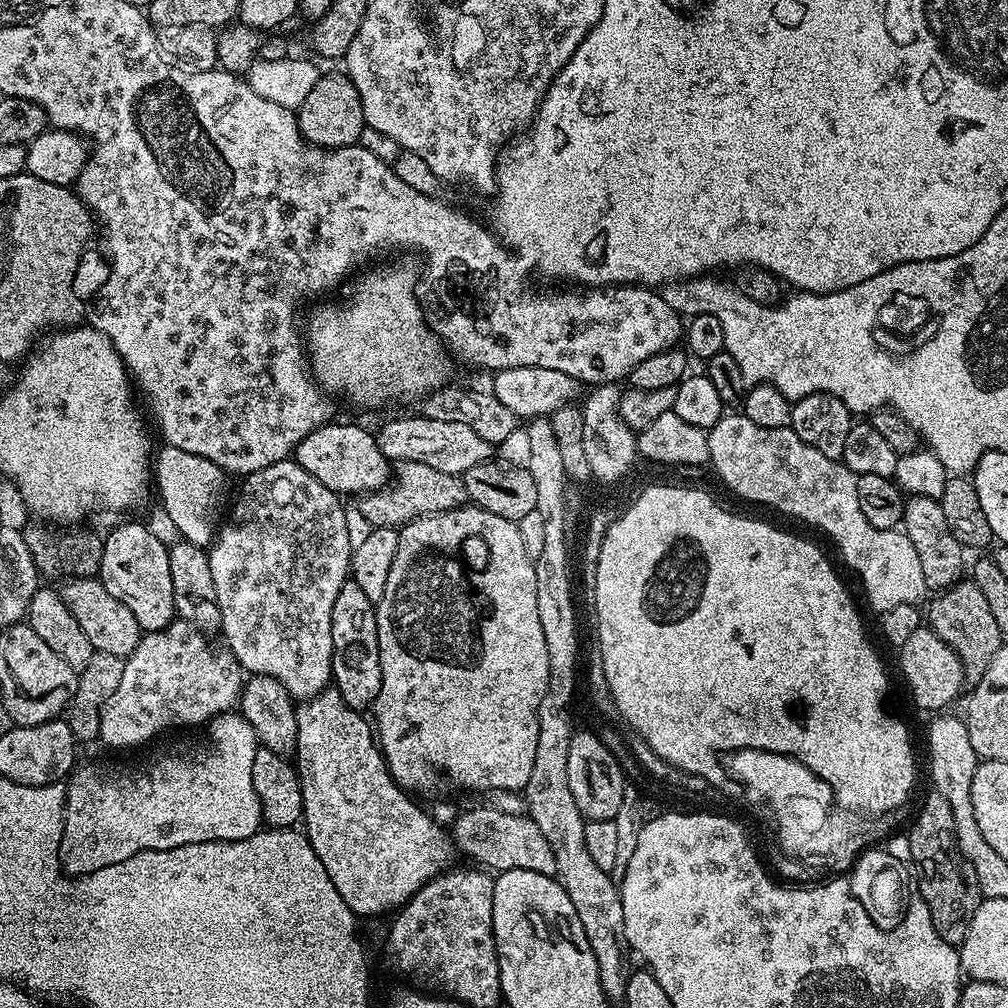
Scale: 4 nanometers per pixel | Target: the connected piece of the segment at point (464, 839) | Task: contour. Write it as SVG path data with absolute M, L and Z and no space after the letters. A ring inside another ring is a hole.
M489 806L489 808L472 808L469 812L461 811L459 815L457 815L454 821L454 827L456 827L456 832L454 828L454 843L457 849L459 849L463 855L465 852L466 855L474 859L471 861L479 862L485 869L491 870L493 873L509 872L517 868L518 870L534 870L538 874L546 874L547 876L556 876L556 855L554 854L554 850L550 850L550 842L546 842L546 834L542 834L542 830L538 830L538 826L532 821L532 817L528 814L508 814L503 812L501 808L495 806Z

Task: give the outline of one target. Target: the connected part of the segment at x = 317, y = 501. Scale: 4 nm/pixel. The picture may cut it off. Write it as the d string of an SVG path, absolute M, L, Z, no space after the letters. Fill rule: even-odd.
M289 458L278 462L274 466L266 466L266 470L258 470L254 474L243 477L240 488L240 497L235 497L226 519L220 524L207 549L210 558L210 575L214 577L214 590L218 594L218 610L220 611L220 632L226 643L227 651L240 664L245 673L253 676L266 675L277 679L289 692L296 702L312 700L319 692L329 687L332 680L332 651L334 638L332 637L332 615L334 614L334 601L338 599L338 590L350 579L352 566L352 547L350 537L346 535L345 505L340 504L341 497L332 492L318 478L306 474L302 466L295 459Z

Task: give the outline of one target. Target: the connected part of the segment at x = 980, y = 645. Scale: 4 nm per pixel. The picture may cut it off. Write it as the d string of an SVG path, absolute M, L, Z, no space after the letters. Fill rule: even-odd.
M964 578L945 588L932 600L928 612L926 608L926 624L933 632L946 642L958 654L964 667L965 677L975 682L980 675L990 666L990 658L998 654L1002 643L1002 634L998 630L998 622L994 622L994 614L990 614L990 606L986 602L986 594L982 594L975 579Z

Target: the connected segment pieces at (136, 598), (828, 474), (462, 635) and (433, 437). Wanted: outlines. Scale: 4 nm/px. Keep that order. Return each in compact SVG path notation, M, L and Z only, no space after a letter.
M147 523L120 524L104 536L99 580L113 598L118 598L138 618L144 632L157 632L176 616L174 581L170 578L169 547L150 534Z
M726 414L715 426L708 432L708 458L711 467L716 467L716 472L737 492L740 496L745 496L748 500L753 500L756 504L769 504L772 508L777 508L780 512L785 512L788 516L797 516L800 520L805 520L808 524L813 524L816 528L821 528L834 543L840 547L840 552L844 555L844 560L860 575L860 580L864 583L864 592L868 595L868 604L876 611L876 614L882 614L886 610L890 610L894 606L902 606L903 604L921 603L920 599L929 591L926 586L926 578L922 578L922 562L918 562L918 554L914 551L914 542L910 542L910 538L904 535L903 531L891 528L890 530L878 530L874 526L870 526L870 522L866 522L862 510L858 510L858 486L856 485L856 473L850 471L847 466L839 460L831 460L826 458L826 454L818 454L818 450L814 450L814 446L810 446L806 442L802 442L802 438L798 438L798 434L794 434L791 426L787 428L763 428L750 422L750 418L746 418L742 414Z
M465 506L412 520L399 529L399 533L398 554L394 554L394 566L390 566L390 578L386 578L386 594L382 594L380 603L376 605L382 686L370 712L376 715L374 732L384 761L396 783L405 790L426 787L432 776L432 768L437 768L454 783L473 788L476 792L491 793L495 790L519 793L527 789L530 782L534 753L538 750L538 710L550 682L550 654L546 654L546 634L542 634L542 621L538 618L536 566L526 554L526 546L522 546L519 523L490 514L490 510L485 508Z
M422 414L416 416L400 416L397 420L388 420L375 433L378 450L389 462L413 460L426 462L426 466L434 466L434 470L446 470L446 474L460 476L474 466L493 459L494 446L486 442L486 438L478 438L466 422L438 422L434 418L426 418Z

